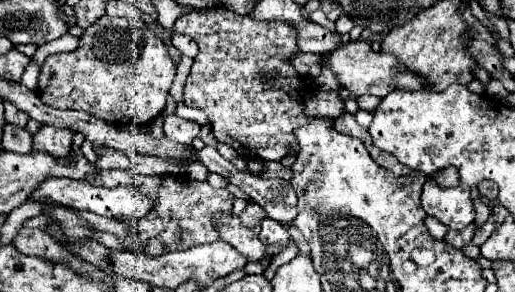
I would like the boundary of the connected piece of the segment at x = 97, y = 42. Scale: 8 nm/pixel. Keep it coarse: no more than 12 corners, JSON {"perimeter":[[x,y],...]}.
{"perimeter":[[138,18],[52,54],[38,96],[110,124],[158,118],[176,76]]}

